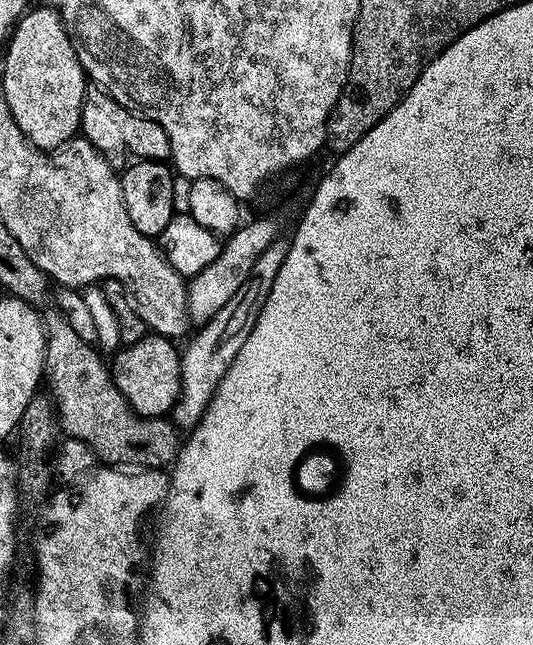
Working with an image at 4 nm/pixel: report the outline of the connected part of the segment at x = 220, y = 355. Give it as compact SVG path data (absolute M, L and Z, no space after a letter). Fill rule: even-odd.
M249 278L236 291L234 298L230 298L230 302L226 302L226 306L222 306L222 310L218 310L214 318L207 320L197 331L200 333L196 337L193 335L187 341L189 344L182 348L180 393L170 413L170 419L177 429L191 430L198 426L202 414L206 412L206 406L210 404L210 398L216 393L216 387L219 386L226 370L232 364L232 357L238 354L238 350L242 350L242 342L246 342L250 331L249 322L253 317L261 292L262 284L260 288L256 278ZM256 295L258 295L257 300Z

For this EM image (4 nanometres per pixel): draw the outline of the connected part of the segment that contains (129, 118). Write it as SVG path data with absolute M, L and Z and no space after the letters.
M92 86L85 91L82 118L80 119L83 139L91 142L110 162L124 159L124 162L136 160L167 161L170 156L170 142L166 130L158 122L145 120L143 116L126 110L112 99L107 92Z

